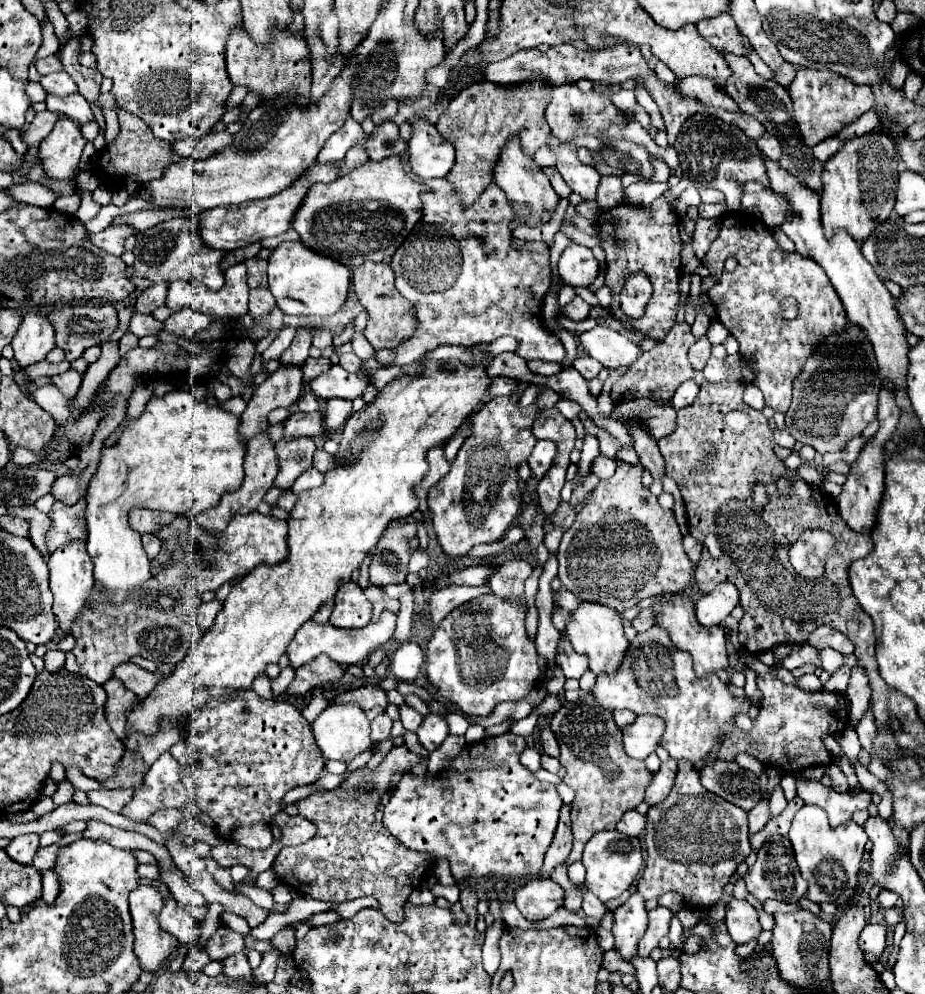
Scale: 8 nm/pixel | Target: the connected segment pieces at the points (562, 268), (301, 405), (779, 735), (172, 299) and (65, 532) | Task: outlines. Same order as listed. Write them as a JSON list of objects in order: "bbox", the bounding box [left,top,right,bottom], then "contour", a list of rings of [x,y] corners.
[{"bbox":[559,244,599,286],"contour":[[[571,244],[559,258],[559,276],[571,286],[591,286],[599,274],[599,264],[591,248]]]},{"bbox":[297,392,319,412],"contour":[[[303,392],[301,398],[297,400],[297,408],[299,408],[301,412],[315,412],[315,410],[319,410],[319,400],[317,400],[317,396],[311,394],[311,392]]]},{"bbox":[719,674,847,774],"contour":[[[771,674],[757,676],[757,688],[763,694],[759,718],[753,722],[753,730],[743,734],[737,726],[725,736],[719,758],[735,760],[737,752],[749,752],[763,764],[775,764],[781,770],[793,774],[801,768],[829,764],[831,754],[823,746],[825,734],[839,734],[847,726],[847,702],[839,694],[831,694],[825,690],[805,692],[795,684],[783,684]]]},{"bbox":[165,264,249,320],"contour":[[[235,264],[229,270],[225,270],[225,286],[219,292],[211,292],[209,288],[201,286],[199,282],[171,282],[169,290],[167,290],[167,298],[165,304],[171,310],[181,310],[181,308],[193,308],[201,314],[209,314],[215,320],[223,320],[223,318],[239,318],[247,314],[247,296],[249,296],[249,286],[247,286],[247,278],[245,278],[245,264]]]},{"bbox":[47,498,87,554],"contour":[[[81,498],[75,506],[65,506],[55,502],[51,512],[51,528],[47,532],[47,550],[53,554],[59,546],[73,540],[87,540],[87,522],[85,522],[85,500]]]}]

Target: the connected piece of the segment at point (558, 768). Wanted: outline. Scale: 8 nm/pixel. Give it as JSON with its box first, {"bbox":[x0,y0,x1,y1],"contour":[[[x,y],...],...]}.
{"bbox":[541,754,565,776],"contour":[[[543,754],[541,756],[541,766],[545,768],[545,770],[549,770],[549,772],[553,772],[553,774],[557,774],[557,776],[565,776],[565,770],[563,770],[563,766],[559,764],[559,760],[557,758],[551,758],[551,756],[547,756],[547,754]]]}

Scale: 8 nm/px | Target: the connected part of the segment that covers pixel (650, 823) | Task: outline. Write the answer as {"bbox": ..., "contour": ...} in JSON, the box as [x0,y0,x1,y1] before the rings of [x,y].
{"bbox":[637,760,751,910],"contour":[[[681,760],[671,794],[667,796],[665,802],[649,808],[647,826],[645,826],[645,846],[647,846],[647,862],[645,862],[641,880],[637,882],[637,892],[645,900],[659,898],[667,892],[677,892],[685,898],[685,904],[689,908],[707,910],[719,902],[719,898],[723,894],[723,886],[735,874],[739,864],[751,854],[747,812],[733,806],[731,802],[725,802],[723,798],[717,798],[715,794],[707,792],[699,782],[699,772],[695,770],[695,766],[687,760]]]}

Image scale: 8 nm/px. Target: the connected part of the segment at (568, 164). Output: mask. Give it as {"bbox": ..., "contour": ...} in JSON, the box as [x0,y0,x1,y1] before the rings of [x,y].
{"bbox":[547,134,608,200],"contour":[[[551,134],[547,146],[555,154],[557,162],[555,168],[567,182],[567,186],[581,194],[583,200],[595,200],[595,192],[599,186],[599,172],[593,166],[583,164],[577,158],[579,148],[589,148],[589,150],[603,150],[608,148],[601,140],[589,138],[589,136],[577,136],[571,140],[559,140],[555,134]]]}

